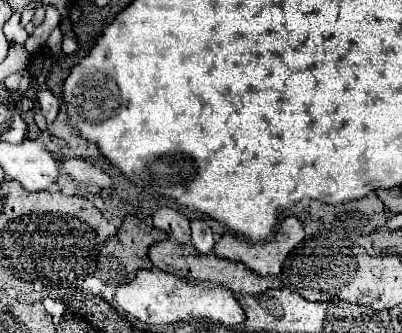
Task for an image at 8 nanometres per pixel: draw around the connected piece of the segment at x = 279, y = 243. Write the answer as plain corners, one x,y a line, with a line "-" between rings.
286,217
272,241
248,243
238,235
226,233
214,245
214,255
230,261
240,261
260,277
280,275
284,259
302,239
304,239
302,221
296,217

